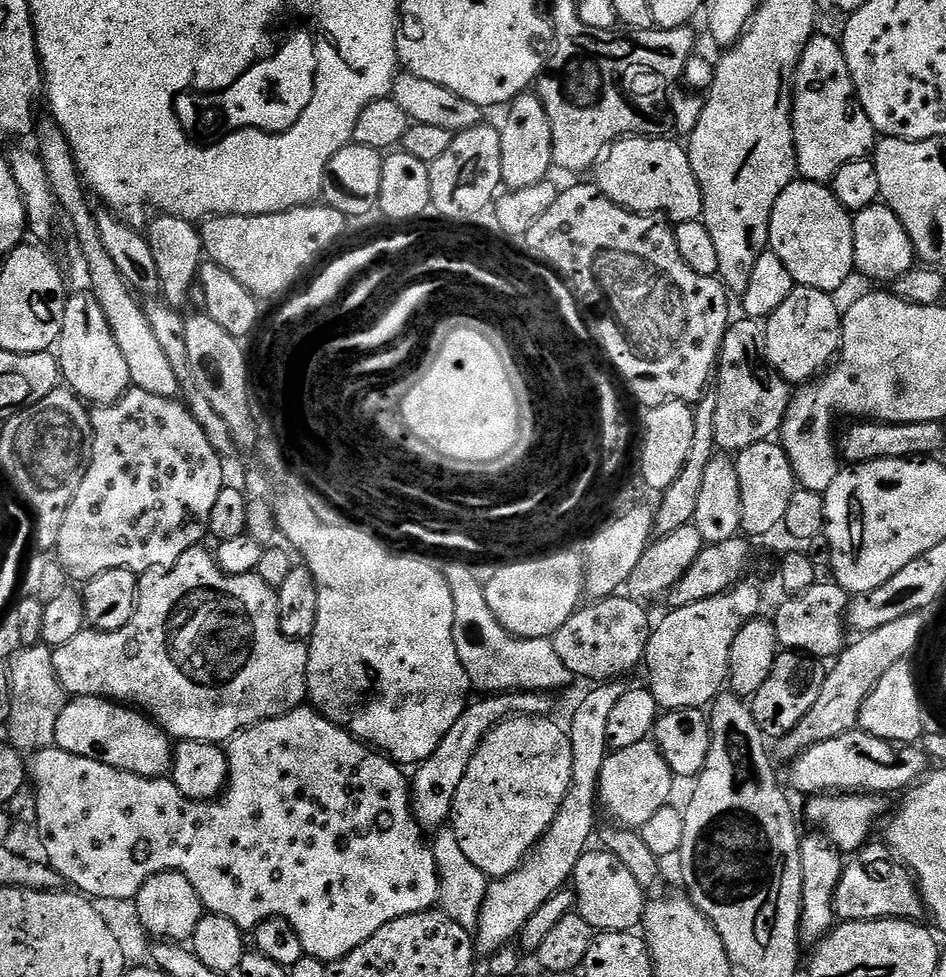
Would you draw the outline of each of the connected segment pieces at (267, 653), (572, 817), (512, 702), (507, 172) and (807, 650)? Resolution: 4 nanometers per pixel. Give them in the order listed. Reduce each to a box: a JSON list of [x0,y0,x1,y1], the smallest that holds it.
[[53,546,308,745],[474,682,626,954],[410,690,553,830],[499,90,554,190],[771,582,850,658]]

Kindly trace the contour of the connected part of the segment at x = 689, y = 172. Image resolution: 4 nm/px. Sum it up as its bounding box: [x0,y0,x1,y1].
[594,136,704,221]

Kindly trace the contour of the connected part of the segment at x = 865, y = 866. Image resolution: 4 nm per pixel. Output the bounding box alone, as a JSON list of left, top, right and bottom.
[832,843,925,922]

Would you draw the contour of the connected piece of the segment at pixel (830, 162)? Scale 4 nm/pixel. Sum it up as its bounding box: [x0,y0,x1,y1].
[792,35,878,184]

